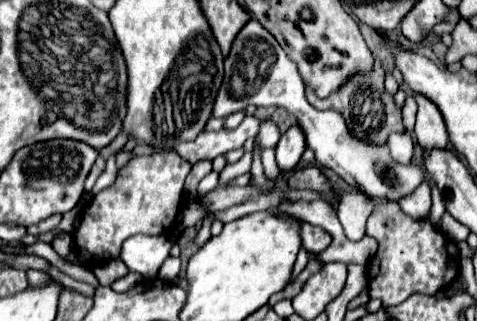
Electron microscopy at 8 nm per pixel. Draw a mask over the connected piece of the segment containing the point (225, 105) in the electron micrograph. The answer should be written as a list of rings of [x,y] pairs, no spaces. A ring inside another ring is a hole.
[[[250,19],[244,29],[238,33],[238,37],[232,43],[230,55],[224,61],[224,81],[222,87],[216,95],[214,101],[214,109],[212,109],[212,117],[228,117],[236,111],[244,111],[248,105],[256,105],[256,107],[284,107],[286,111],[290,111],[296,119],[298,125],[304,129],[306,133],[306,141],[308,147],[316,153],[316,161],[322,167],[328,167],[332,171],[336,171],[350,187],[362,191],[364,195],[368,195],[370,199],[388,199],[388,201],[400,201],[402,197],[414,193],[424,181],[424,169],[420,165],[408,163],[408,165],[400,165],[396,161],[392,161],[388,147],[386,145],[364,145],[364,141],[356,141],[356,137],[352,137],[348,133],[348,127],[344,125],[344,117],[336,111],[318,111],[314,109],[304,95],[304,81],[296,69],[296,63],[284,53],[284,49],[278,45],[278,41],[256,21]],[[238,63],[244,65],[256,65],[258,73],[268,73],[264,83],[260,85],[260,91],[252,97],[244,97],[244,99],[234,99],[228,93],[228,85],[230,85],[230,77],[232,71]]]

